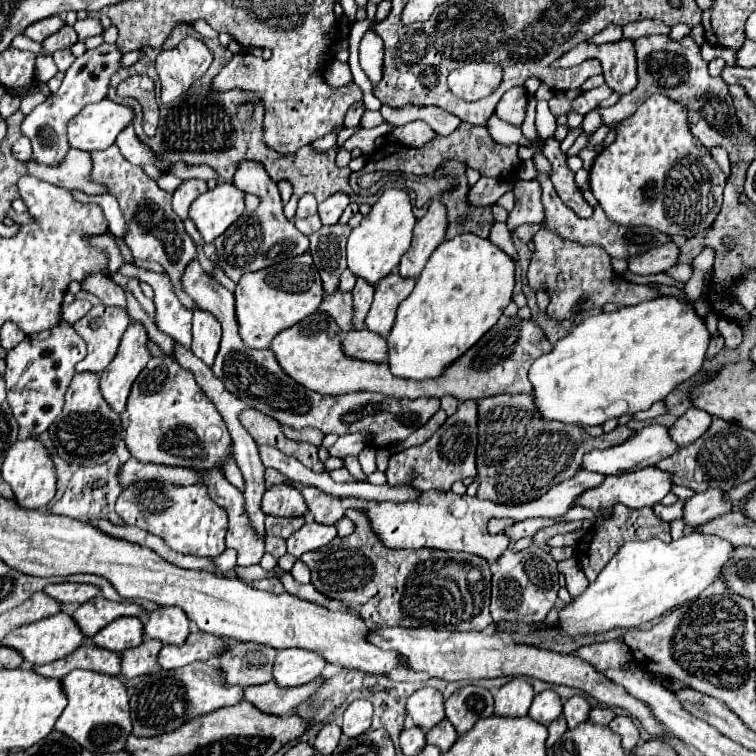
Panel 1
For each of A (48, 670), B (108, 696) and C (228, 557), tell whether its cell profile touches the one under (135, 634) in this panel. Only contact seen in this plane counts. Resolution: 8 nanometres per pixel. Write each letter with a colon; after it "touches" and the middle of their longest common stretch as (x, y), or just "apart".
A: touches (103, 648)
B: apart
C: apart

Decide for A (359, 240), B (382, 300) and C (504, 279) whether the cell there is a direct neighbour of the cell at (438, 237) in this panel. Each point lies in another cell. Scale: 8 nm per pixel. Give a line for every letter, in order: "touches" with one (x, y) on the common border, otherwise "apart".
A: touches (408, 247)
B: touches (404, 277)
C: touches (428, 258)

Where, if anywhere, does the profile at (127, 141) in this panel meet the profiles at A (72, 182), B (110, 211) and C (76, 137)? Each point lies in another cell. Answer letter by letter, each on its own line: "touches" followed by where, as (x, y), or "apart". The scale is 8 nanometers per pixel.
A: apart
B: apart
C: touches (122, 130)

